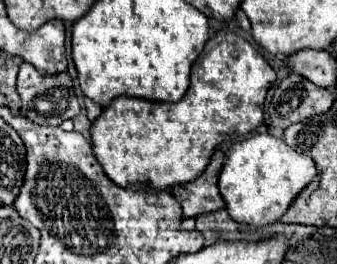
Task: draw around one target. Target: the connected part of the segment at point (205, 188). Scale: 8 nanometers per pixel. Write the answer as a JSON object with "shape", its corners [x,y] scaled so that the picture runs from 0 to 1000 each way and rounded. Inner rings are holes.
{"shape":[[[644,564],[626,617],[614,625],[614,640],[591,678],[507,716],[513,746],[537,769],[549,822],[585,822],[596,807],[626,807],[668,784],[644,716],[644,678],[662,617],[668,617],[668,580]]]}

